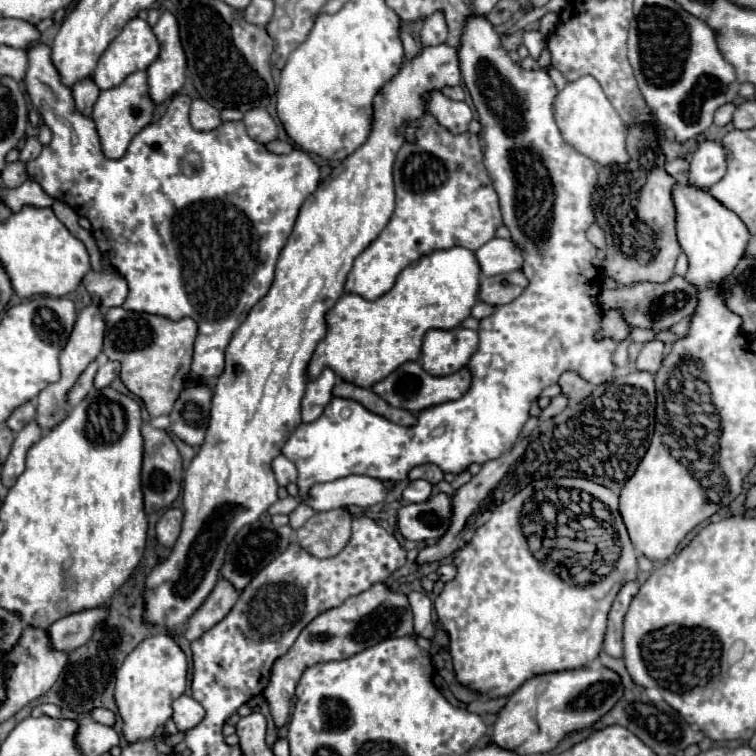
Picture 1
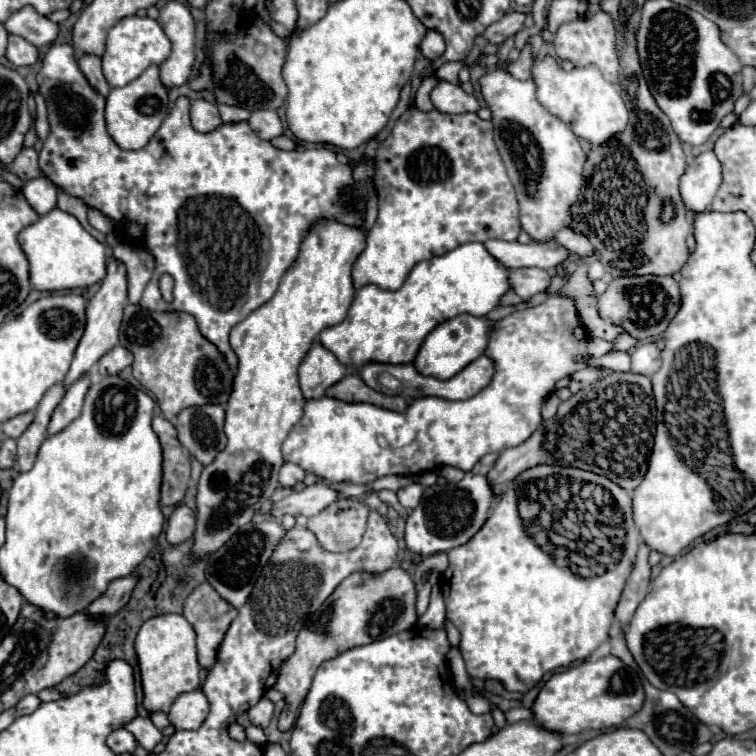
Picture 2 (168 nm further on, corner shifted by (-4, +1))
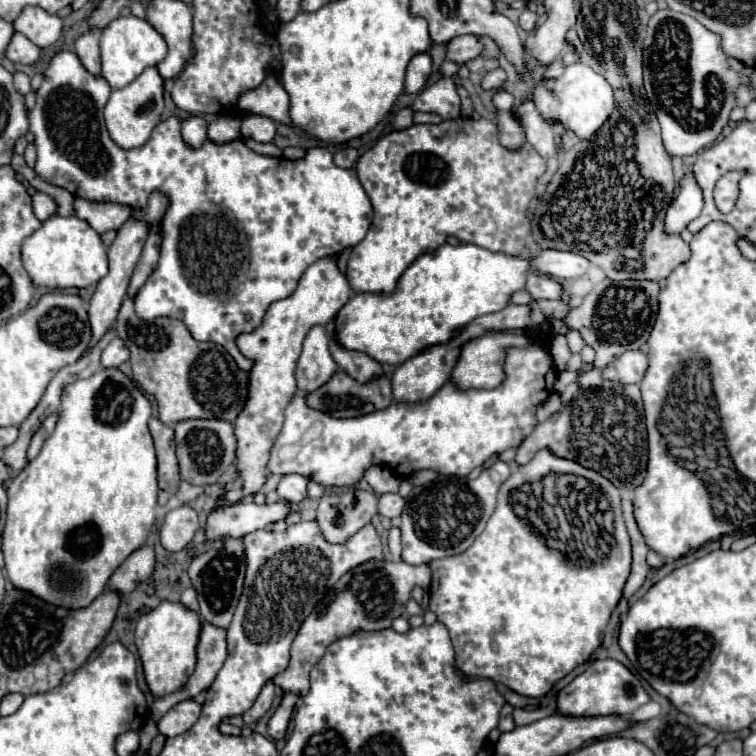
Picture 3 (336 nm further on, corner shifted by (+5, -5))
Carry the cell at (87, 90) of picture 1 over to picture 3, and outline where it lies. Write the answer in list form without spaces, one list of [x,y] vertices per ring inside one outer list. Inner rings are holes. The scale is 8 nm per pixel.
[[[90,30],[90,32],[82,34],[82,36],[76,40],[76,54],[78,54],[80,62],[84,64],[84,68],[86,68],[92,76],[98,76],[98,74],[100,74],[98,38],[100,38],[100,32],[98,32],[98,30]]]

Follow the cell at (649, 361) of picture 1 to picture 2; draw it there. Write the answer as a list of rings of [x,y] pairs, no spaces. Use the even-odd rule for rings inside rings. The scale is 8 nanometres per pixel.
[[[645,342],[631,354],[631,372],[653,376],[661,366],[661,350],[653,342]]]

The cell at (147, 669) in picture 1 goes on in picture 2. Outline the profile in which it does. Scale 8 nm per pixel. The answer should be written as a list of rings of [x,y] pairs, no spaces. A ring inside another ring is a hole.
[[[161,614],[143,622],[135,640],[135,650],[145,692],[143,706],[149,712],[169,712],[171,704],[179,694],[193,692],[199,688],[201,678],[195,648],[195,632],[183,614]]]

